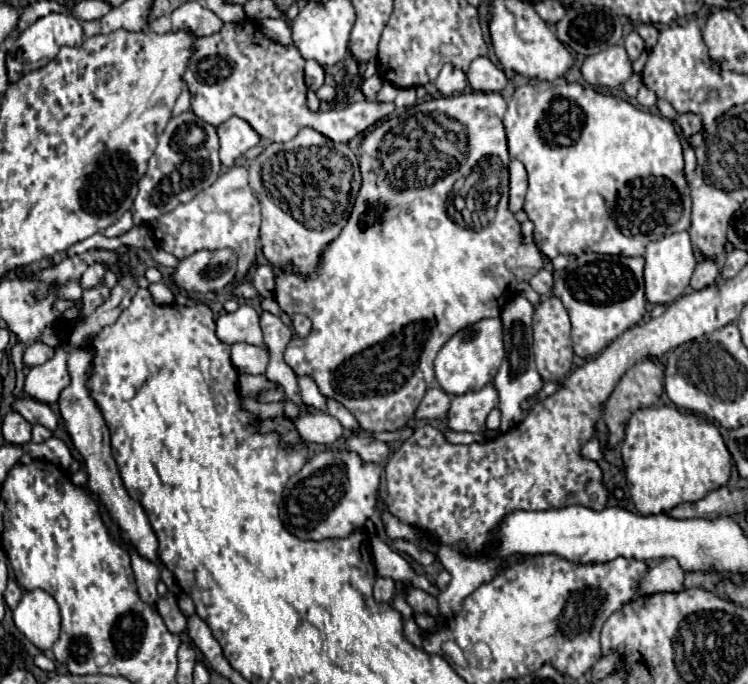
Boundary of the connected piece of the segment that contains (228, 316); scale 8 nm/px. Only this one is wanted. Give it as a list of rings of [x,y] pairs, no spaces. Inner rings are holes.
[[[240,305],[234,313],[224,313],[216,321],[216,335],[222,343],[234,345],[234,343],[250,343],[266,347],[262,341],[262,331],[258,325],[258,313],[250,305]]]

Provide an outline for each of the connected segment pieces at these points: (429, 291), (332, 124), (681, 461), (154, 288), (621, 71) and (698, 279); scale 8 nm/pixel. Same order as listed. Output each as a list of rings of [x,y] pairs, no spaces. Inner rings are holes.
[[[458,93],[450,97],[440,97],[426,101],[422,105],[416,105],[420,111],[404,111],[402,115],[390,117],[388,121],[380,121],[380,125],[374,125],[366,131],[362,143],[360,143],[360,173],[362,173],[362,187],[354,201],[354,209],[348,217],[348,223],[340,231],[340,235],[324,247],[320,255],[320,263],[316,265],[316,277],[296,273],[292,265],[286,265],[280,275],[276,275],[276,301],[283,312],[288,315],[302,313],[312,321],[312,333],[304,339],[292,337],[286,351],[284,361],[292,367],[292,371],[300,375],[312,375],[316,385],[320,387],[320,393],[328,399],[334,399],[342,403],[360,423],[364,431],[396,431],[402,429],[408,419],[412,419],[416,407],[420,405],[420,399],[434,383],[434,357],[440,351],[440,347],[460,329],[484,319],[484,317],[498,317],[502,311],[502,305],[506,303],[506,289],[512,281],[516,285],[520,281],[530,281],[540,269],[542,269],[542,255],[536,249],[536,245],[524,245],[520,239],[520,223],[514,219],[514,215],[508,211],[508,141],[502,125],[502,117],[506,111],[506,101],[500,93]],[[450,199],[458,199],[458,221],[450,217]],[[410,367],[410,375],[404,375],[402,381],[396,381],[394,377]]]
[[[252,21],[226,23],[220,33],[196,39],[182,81],[190,89],[192,111],[206,123],[212,123],[212,127],[220,127],[236,115],[260,137],[278,143],[294,139],[300,127],[312,127],[332,141],[348,143],[352,137],[396,111],[394,103],[362,101],[338,111],[312,113],[306,101],[302,55],[296,47],[284,47],[264,37]]]
[[[644,407],[632,413],[626,425],[626,439],[622,443],[622,461],[626,467],[630,499],[642,515],[658,515],[680,503],[702,499],[708,491],[726,485],[732,469],[730,453],[718,427],[702,415],[680,413],[674,407]]]
[[[152,283],[148,289],[150,289],[150,293],[154,295],[154,301],[156,301],[158,305],[170,305],[170,303],[174,301],[174,293],[172,293],[170,287],[164,285],[164,283]]]
[[[608,47],[584,59],[582,77],[594,87],[620,87],[632,75],[632,63],[624,47]]]
[[[706,257],[706,259],[702,259],[700,263],[696,263],[696,269],[694,269],[694,275],[692,275],[690,285],[692,285],[694,289],[704,289],[704,287],[708,287],[710,283],[716,281],[718,273],[720,273],[720,271],[718,271],[716,259]]]

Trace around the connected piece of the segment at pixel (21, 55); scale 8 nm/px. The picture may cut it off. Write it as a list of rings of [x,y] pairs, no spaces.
[[[48,13],[46,17],[36,19],[32,25],[28,25],[24,31],[20,31],[14,39],[4,43],[6,49],[6,69],[10,83],[20,81],[24,75],[38,71],[40,67],[48,65],[60,51],[60,47],[80,47],[84,43],[84,31],[78,19],[74,19],[68,13]]]

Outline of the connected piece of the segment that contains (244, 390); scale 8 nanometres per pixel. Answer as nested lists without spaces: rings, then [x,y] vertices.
[[[240,375],[238,377],[238,391],[240,395],[246,395],[246,397],[254,397],[258,391],[262,389],[272,389],[276,387],[276,383],[268,381],[264,375]]]

